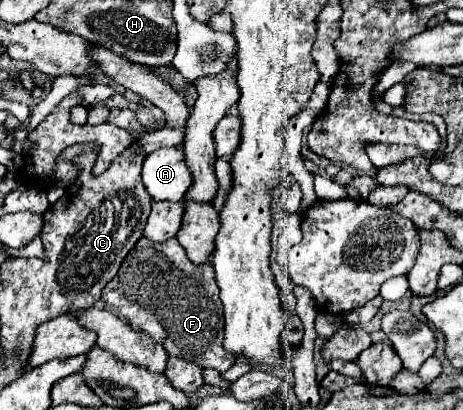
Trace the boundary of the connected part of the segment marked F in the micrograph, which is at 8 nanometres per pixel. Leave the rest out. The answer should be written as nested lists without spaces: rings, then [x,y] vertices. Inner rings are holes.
[[[140,238],[134,250],[130,250],[130,254],[124,258],[116,278],[112,278],[112,282],[102,290],[102,300],[114,306],[128,320],[130,326],[150,334],[156,342],[162,342],[168,356],[196,362],[202,368],[214,368],[218,372],[226,372],[238,360],[232,352],[224,350],[222,346],[224,316],[222,316],[222,302],[218,298],[218,284],[214,278],[212,264],[196,266],[194,262],[190,262],[176,238],[166,242],[152,242],[148,238]]]

